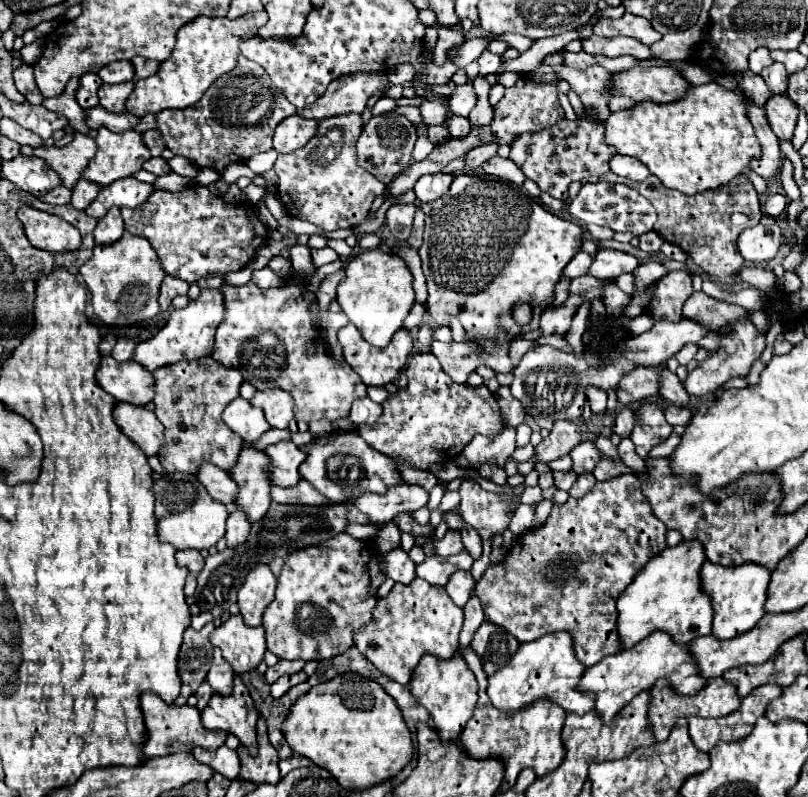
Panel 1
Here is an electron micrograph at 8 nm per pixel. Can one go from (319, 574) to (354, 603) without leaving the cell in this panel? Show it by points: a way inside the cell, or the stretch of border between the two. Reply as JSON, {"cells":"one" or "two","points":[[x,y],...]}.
{"cells":"one","points":[[344,591]]}

